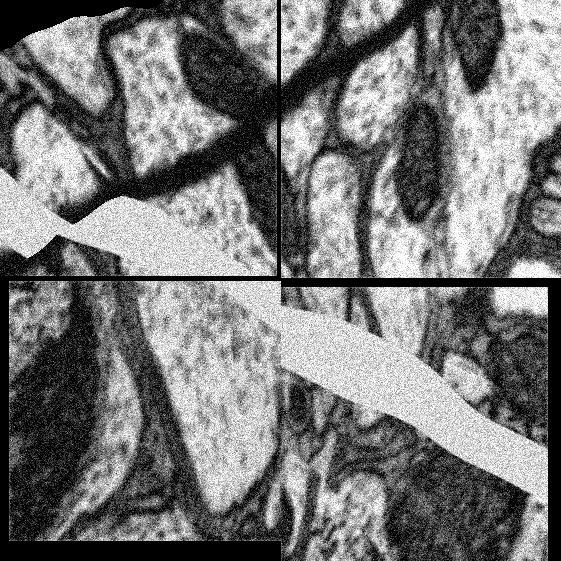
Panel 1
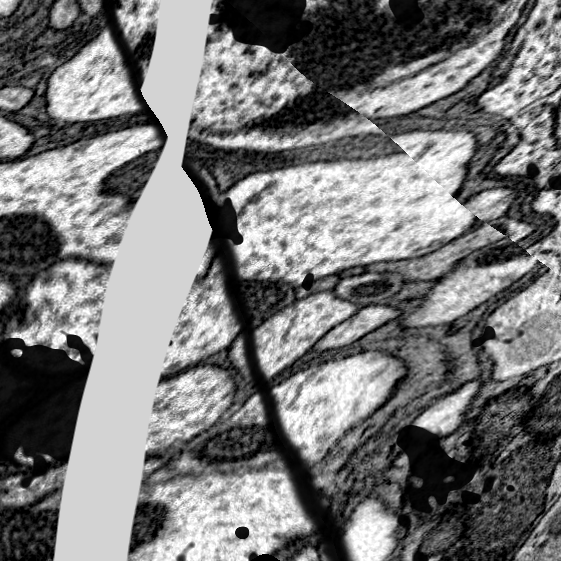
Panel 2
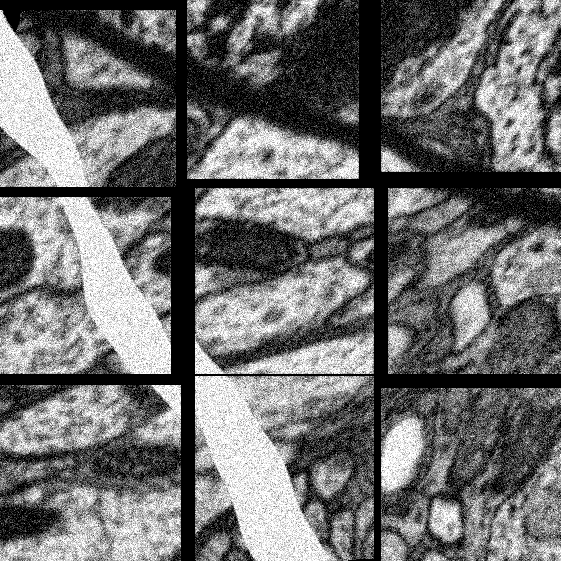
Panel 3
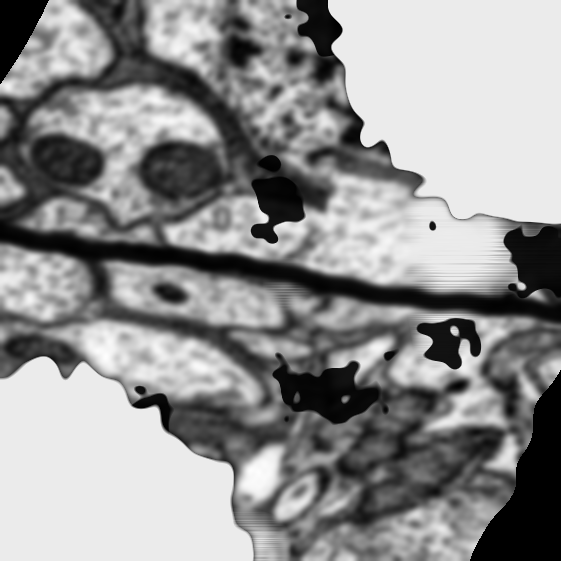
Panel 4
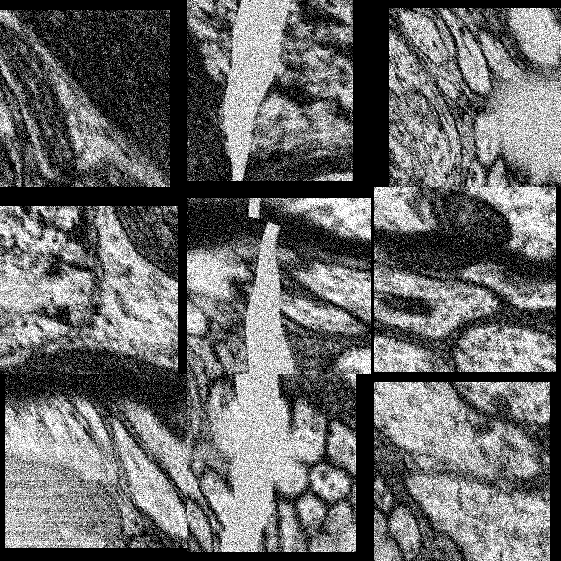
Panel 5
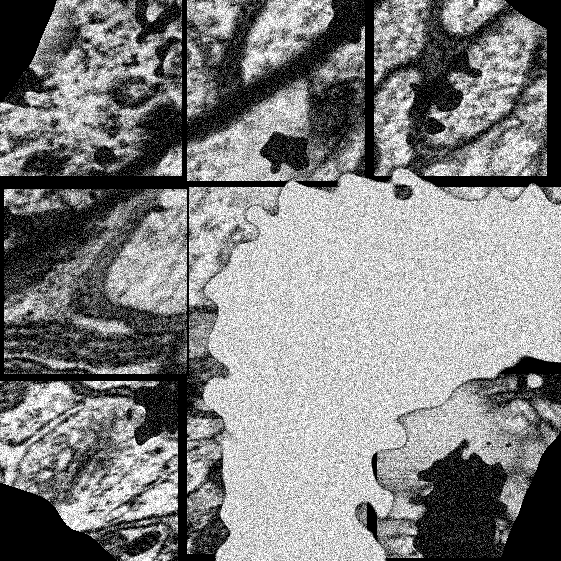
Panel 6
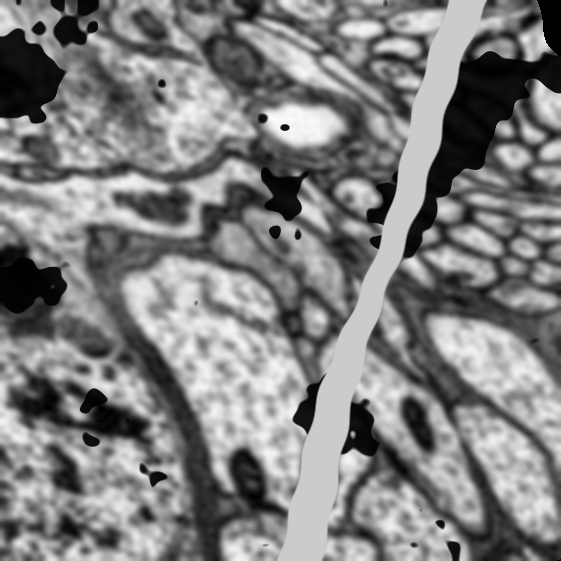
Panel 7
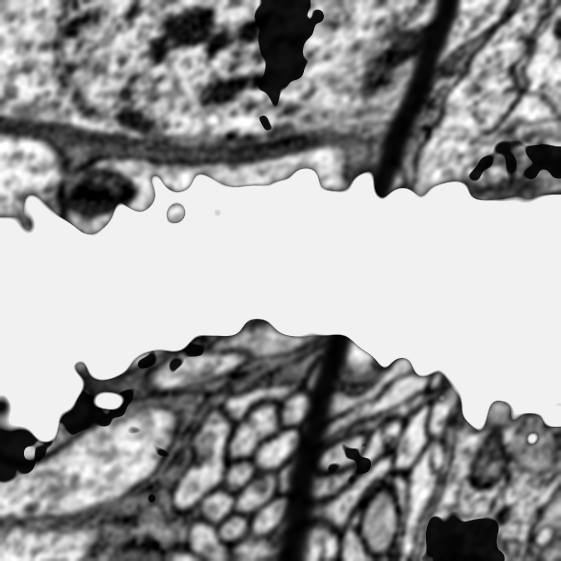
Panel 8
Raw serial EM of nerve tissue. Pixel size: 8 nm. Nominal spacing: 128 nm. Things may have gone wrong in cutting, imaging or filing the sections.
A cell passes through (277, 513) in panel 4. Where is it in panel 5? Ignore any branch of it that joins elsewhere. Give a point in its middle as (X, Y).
(473, 69)

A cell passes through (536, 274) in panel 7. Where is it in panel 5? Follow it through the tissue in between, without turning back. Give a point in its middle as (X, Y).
(388, 556)

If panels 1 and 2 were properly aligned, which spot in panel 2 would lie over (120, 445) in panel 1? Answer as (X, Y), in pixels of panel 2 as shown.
(413, 82)

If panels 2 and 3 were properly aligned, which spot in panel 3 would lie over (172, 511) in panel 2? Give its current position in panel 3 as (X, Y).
(111, 513)

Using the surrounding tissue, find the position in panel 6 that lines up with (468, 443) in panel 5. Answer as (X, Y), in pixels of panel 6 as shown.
(495, 164)

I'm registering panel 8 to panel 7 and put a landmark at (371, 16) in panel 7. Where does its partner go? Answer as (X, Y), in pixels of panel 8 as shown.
(436, 463)

